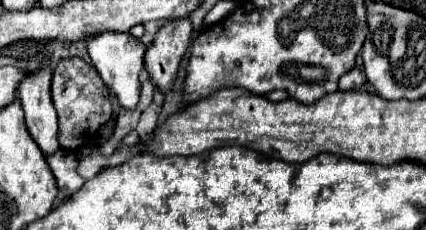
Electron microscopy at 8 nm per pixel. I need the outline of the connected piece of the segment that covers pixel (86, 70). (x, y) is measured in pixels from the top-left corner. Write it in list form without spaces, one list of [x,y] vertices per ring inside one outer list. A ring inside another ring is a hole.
[[[78,57],[64,59],[52,73],[52,101],[58,113],[58,141],[62,149],[74,151],[82,147],[102,125],[110,121],[112,105],[108,87],[102,83],[94,67]]]

